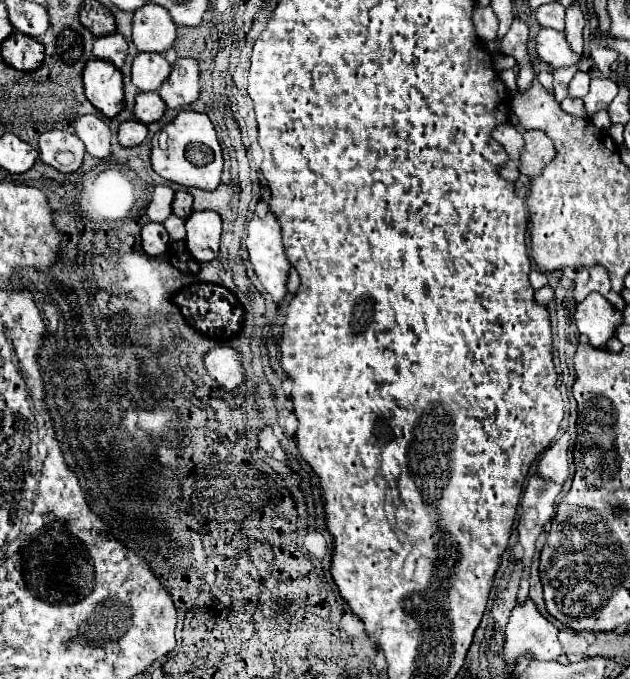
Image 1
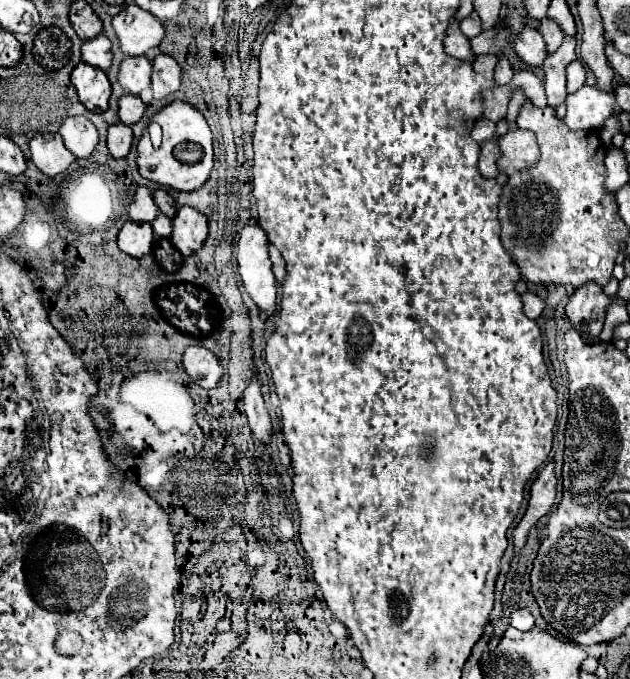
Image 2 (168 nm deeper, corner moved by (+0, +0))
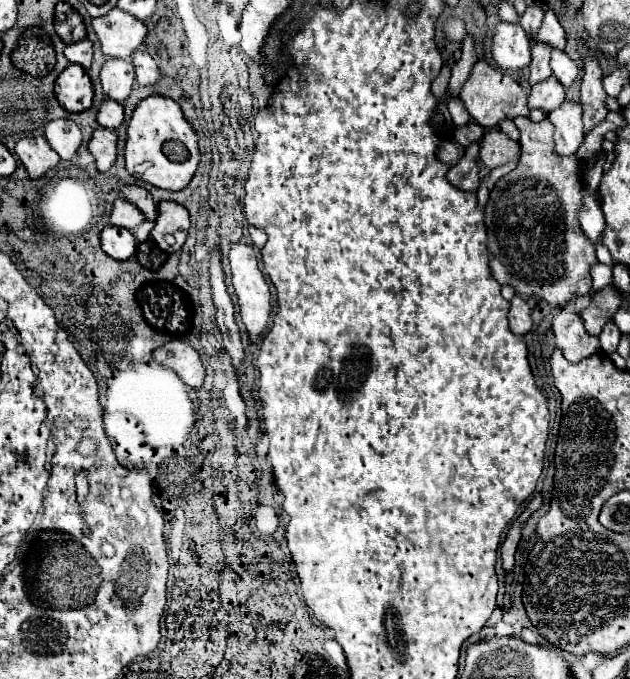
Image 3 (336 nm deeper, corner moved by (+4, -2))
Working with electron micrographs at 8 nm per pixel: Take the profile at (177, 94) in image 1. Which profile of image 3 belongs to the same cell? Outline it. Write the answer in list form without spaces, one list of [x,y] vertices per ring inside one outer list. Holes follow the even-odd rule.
[[[138,49],[134,53],[134,61],[132,61],[134,69],[136,69],[136,81],[144,87],[152,87],[160,81],[162,77],[162,71],[160,67],[156,65],[156,61],[152,59],[152,55],[146,51],[146,49]]]

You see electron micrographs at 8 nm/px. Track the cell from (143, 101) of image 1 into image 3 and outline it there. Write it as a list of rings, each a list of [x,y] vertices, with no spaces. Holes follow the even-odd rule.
[[[104,101],[98,111],[98,123],[106,129],[118,129],[124,123],[124,107],[118,101]]]

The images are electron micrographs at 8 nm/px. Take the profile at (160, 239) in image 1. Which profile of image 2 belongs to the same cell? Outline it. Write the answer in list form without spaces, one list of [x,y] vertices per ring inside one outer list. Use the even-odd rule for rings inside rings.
[[[126,223],[118,233],[118,247],[130,257],[144,257],[152,251],[152,225]]]

